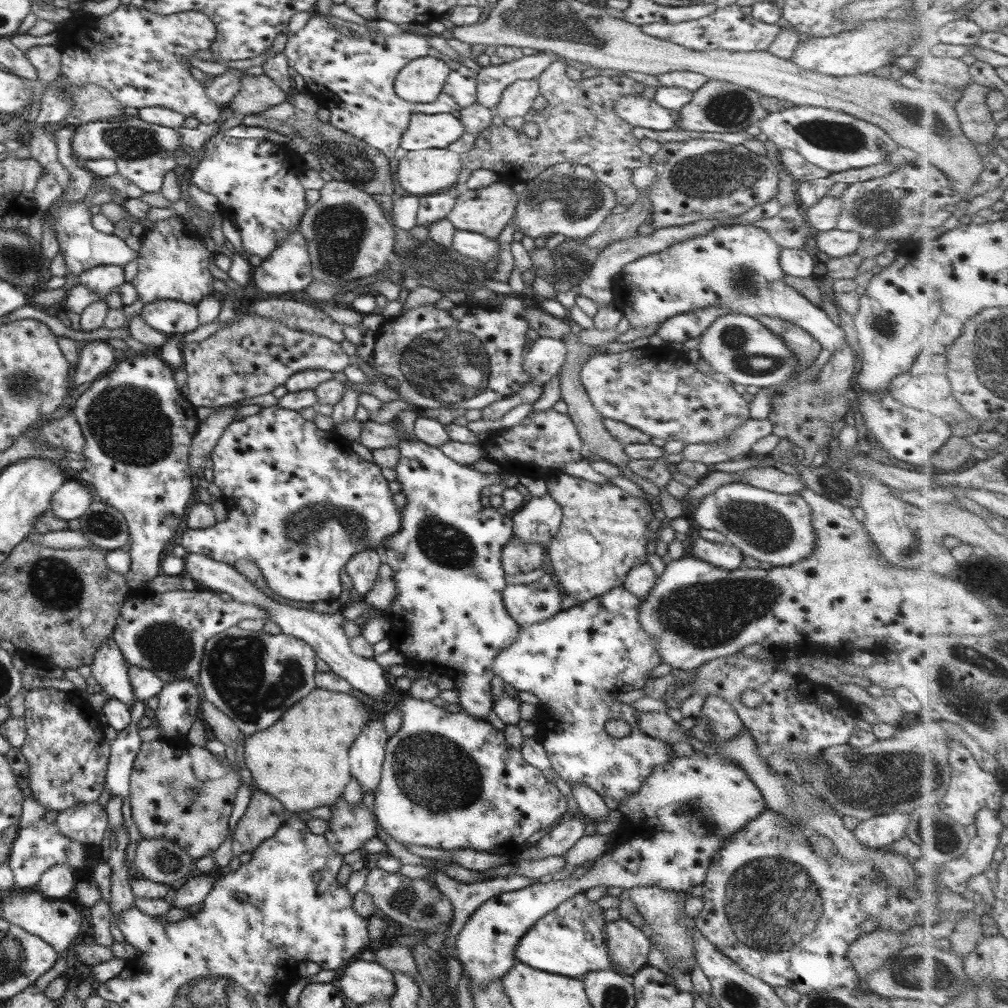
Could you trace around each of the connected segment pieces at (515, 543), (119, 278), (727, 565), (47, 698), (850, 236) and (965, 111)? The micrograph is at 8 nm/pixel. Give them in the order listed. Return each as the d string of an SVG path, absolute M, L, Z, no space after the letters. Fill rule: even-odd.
M512 536L501 551L503 572L509 576L520 575L546 565L543 560L543 547L539 543L522 543Z
M109 264L93 266L83 270L78 277L79 285L89 288L91 292L95 292L98 300L103 302L105 296L113 288L120 287L124 283L122 267Z
M699 536L693 543L691 556L725 570L735 570L740 567L743 556L734 546L710 542Z
M53 688L29 690L24 694L26 737L20 746L27 760L30 798L51 814L58 814L73 804L97 801L104 788L110 740L102 732L99 716L85 704L80 691L62 692Z
M836 229L818 231L815 236L815 246L819 252L826 254L829 258L839 258L855 253L860 239L853 232L842 232Z
M973 81L961 90L960 99L952 102L961 122L961 130L974 143L990 143L995 138L996 123L986 104L991 90L993 88Z

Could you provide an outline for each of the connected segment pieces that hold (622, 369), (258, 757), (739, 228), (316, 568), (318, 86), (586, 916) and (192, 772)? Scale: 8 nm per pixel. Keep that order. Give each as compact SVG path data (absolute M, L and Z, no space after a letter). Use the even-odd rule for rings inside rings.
M645 345L609 354L597 352L581 366L579 380L593 408L602 418L622 422L665 442L677 440L685 445L723 442L723 438L727 438L739 424L750 418L748 403L733 390L732 384L719 383L711 379L709 374L697 371L684 352L671 350L668 345Z
M315 688L297 704L293 704L271 728L244 737L242 754L250 772L249 779L253 780L257 790L273 799L277 798L289 814L329 807L342 796L343 788L349 780L349 764L347 764L349 740L353 744L353 740L361 734L361 728L364 728L369 720L369 714L363 704L349 694Z
M751 224L717 225L710 232L702 236L695 236L670 245L657 253L637 257L624 264L615 276L614 301L610 304L629 323L630 328L645 328L657 325L673 316L692 312L708 307L721 307L728 309L729 313L757 318L762 316L779 316L808 332L821 348L833 353L839 347L843 349L845 334L841 328L826 316L825 312L817 306L811 305L807 299L793 288L781 281L783 271L778 263L780 247L756 226Z
M275 405L263 407L259 412L235 418L231 421L221 436L214 444L213 451L209 454L212 464L212 481L221 491L220 499L227 510L227 518L216 522L207 529L183 529L179 536L179 546L182 546L186 553L201 554L220 563L233 566L235 560L248 558L256 564L263 579L273 594L278 594L283 598L295 603L332 602L336 600L341 592L339 583L339 571L345 568L345 563L358 552L365 549L375 549L383 551L385 541L389 536L395 534L400 529L400 510L392 501L392 494L389 492L387 480L380 473L380 468L373 462L362 460L351 450L349 442L342 436L338 436L332 431L321 431L315 427L313 421L305 420L297 411L287 410Z
M312 11L306 24L295 34L287 36L282 52L287 64L301 75L304 92L315 98L318 106L329 111L327 123L379 149L390 161L402 132L409 124L411 113L451 113L467 108L476 102L476 81L461 63L433 49L419 34L407 30L396 35L384 35L378 30L375 20L365 20L365 26L369 36L347 37L335 30L329 17ZM424 56L442 60L449 67L449 72L442 91L433 102L409 104L395 94L394 78L407 62Z
M583 893L563 901L521 936L517 946L513 948L515 960L539 971L569 978L580 978L585 972L597 970L620 973L609 959L605 947L606 923L601 912L601 907L595 901L585 899Z
M158 738L141 742L128 781L131 820L143 839L171 841L195 859L210 856L225 840L228 818L237 790L243 784L241 781L239 772L236 774L225 758L218 759L207 752L205 747L193 745L181 738Z

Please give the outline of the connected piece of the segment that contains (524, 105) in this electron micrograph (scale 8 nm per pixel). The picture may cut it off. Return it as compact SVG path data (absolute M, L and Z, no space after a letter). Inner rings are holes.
M536 77L529 80L516 80L503 89L499 100L497 100L497 106L493 108L493 114L498 114L502 119L525 116L532 112L531 104L538 92Z

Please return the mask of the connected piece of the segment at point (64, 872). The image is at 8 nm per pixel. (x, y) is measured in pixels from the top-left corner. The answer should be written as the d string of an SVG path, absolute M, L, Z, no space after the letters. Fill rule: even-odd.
M67 864L51 866L39 876L35 889L45 898L66 900L73 890L75 876Z

